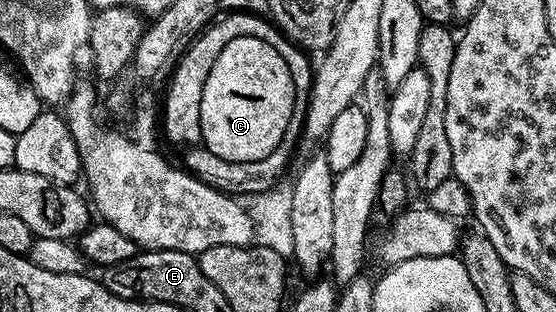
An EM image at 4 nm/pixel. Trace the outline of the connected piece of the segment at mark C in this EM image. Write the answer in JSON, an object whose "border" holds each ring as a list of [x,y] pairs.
{"border":[[[234,39],[216,57],[204,82],[200,103],[202,142],[221,160],[264,160],[282,143],[294,104],[292,76],[280,52],[264,40]]]}

